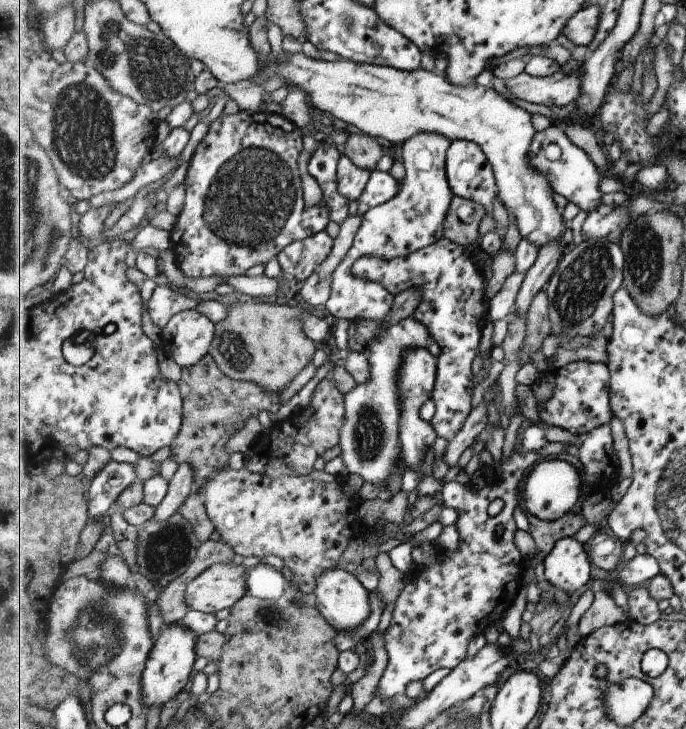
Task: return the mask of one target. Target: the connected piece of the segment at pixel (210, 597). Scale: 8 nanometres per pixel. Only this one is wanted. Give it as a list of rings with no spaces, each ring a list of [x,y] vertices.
[[[241,564],[214,565],[187,586],[187,604],[203,613],[230,610],[247,594],[248,578],[247,569]]]

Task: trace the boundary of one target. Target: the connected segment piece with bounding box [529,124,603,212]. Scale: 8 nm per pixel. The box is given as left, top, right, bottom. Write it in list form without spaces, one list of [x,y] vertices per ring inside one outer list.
[[[551,124],[547,129],[537,132],[534,148],[531,151],[531,164],[549,178],[555,193],[565,196],[570,202],[577,204],[583,211],[597,210],[603,204],[601,192],[601,172],[598,171],[598,162],[589,157],[589,154],[576,146],[563,128]]]

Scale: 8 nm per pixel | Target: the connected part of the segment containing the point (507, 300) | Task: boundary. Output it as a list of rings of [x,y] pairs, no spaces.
[[[516,272],[511,274],[501,291],[495,298],[488,300],[489,303],[489,317],[488,320],[494,323],[497,320],[505,320],[511,312],[514,311],[517,296],[521,291],[526,274],[523,272]]]

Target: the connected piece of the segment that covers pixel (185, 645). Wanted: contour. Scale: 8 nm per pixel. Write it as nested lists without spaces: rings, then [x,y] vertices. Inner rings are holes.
[[[175,624],[161,630],[143,674],[143,704],[149,710],[153,706],[163,706],[165,702],[175,699],[177,694],[189,684],[198,658],[196,647],[197,634],[191,628],[183,628]]]

